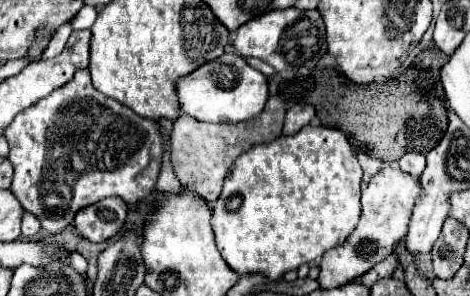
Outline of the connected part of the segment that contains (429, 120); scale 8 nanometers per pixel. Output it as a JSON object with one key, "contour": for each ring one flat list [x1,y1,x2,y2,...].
{"contour":[[440,49,420,51,418,57,414,59,414,63,404,71,406,75,410,75,410,79,414,75,414,85,412,87,408,87,404,81,400,81,402,77,390,79,390,81,386,81,386,85,376,85,376,83,358,85,358,83,348,81,336,69,314,69,306,77,296,77,296,79,282,81,280,83,280,95,288,101,292,101,292,97,294,97,294,101,298,101,298,103,314,105,316,115,322,121,322,125,338,127,340,131,344,131,346,137,350,139,350,145,356,147,358,151,364,151,370,157,376,157,380,161,398,161,408,151,420,151,420,153,432,151,446,133,444,129,448,127,448,111,446,111,446,103,444,103,444,89,442,89,442,81,440,81,440,69,448,59,450,57,446,53,440,53]]}

